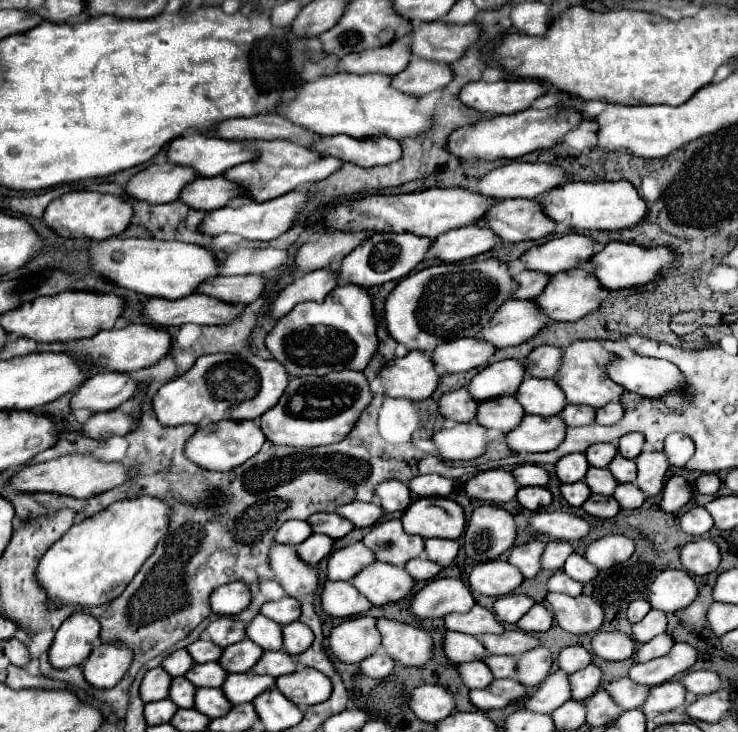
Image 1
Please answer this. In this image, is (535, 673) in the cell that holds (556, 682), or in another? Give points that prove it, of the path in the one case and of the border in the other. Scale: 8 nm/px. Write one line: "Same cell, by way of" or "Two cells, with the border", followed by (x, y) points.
Two cells, with the border (529, 691), (536, 690), (536, 688), (539, 688), (539, 685), (542, 684), (542, 682), (550, 674)

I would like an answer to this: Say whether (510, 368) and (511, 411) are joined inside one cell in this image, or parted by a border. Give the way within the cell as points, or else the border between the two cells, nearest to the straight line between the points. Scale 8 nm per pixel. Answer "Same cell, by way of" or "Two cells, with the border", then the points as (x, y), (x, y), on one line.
Two cells, with the border (479, 402), (488, 401), (489, 399), (495, 397), (515, 396)

